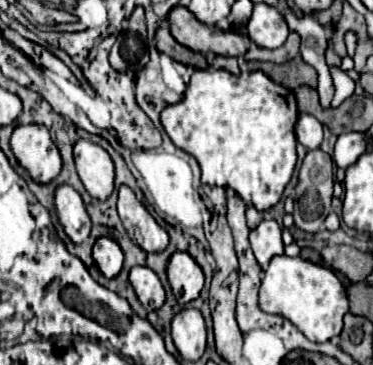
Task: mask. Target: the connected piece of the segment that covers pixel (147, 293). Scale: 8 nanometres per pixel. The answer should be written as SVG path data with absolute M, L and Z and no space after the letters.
M135 266L129 274L129 282L133 284L139 302L145 306L147 312L159 310L165 302L165 290L161 280L151 268L145 266Z

